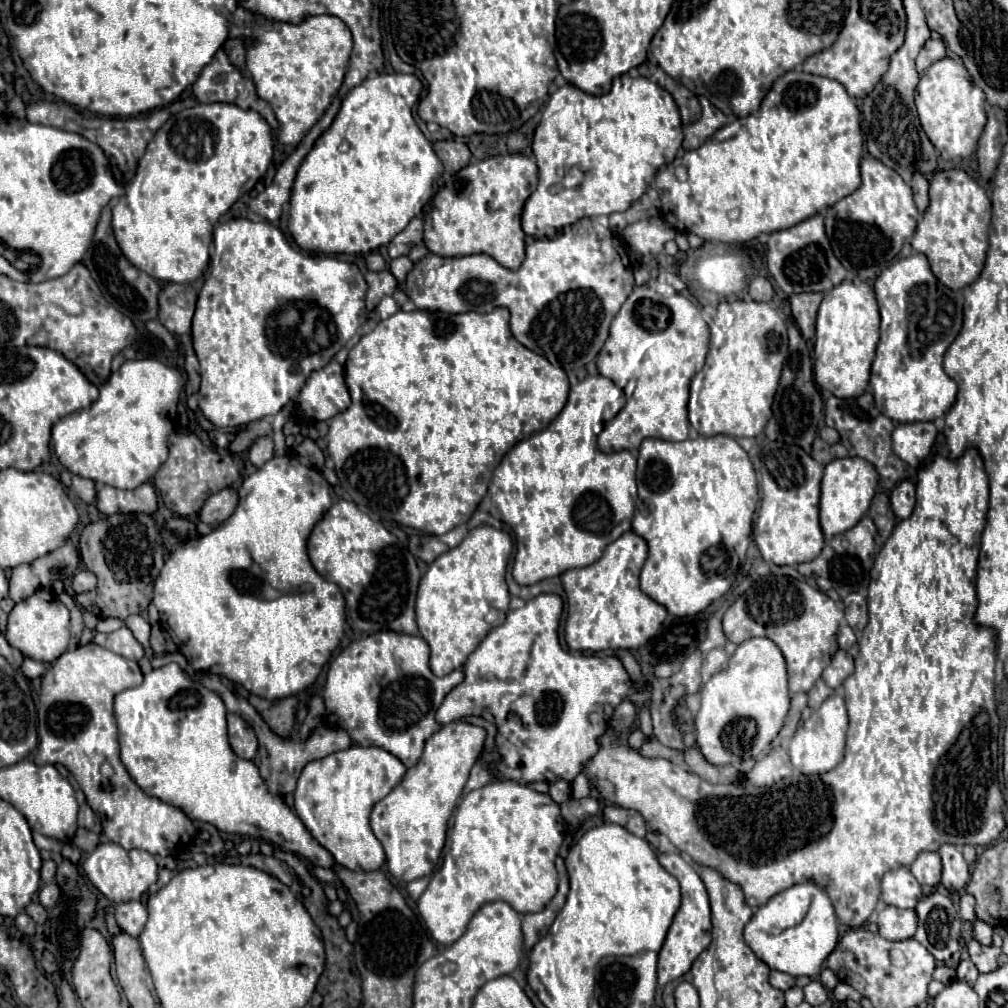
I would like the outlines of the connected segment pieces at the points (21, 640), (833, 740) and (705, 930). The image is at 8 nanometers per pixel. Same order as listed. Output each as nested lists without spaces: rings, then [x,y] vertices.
[[[37,590],[33,596],[15,604],[15,608],[9,614],[5,638],[13,648],[21,650],[23,656],[51,664],[53,660],[57,660],[67,650],[67,644],[69,644],[69,610],[63,606],[61,600],[47,598],[43,594],[43,590]]]
[[[839,694],[829,696],[819,710],[815,710],[795,732],[789,744],[791,764],[801,774],[825,774],[833,770],[843,760],[845,748],[845,734],[847,734],[847,708],[845,700]]]
[[[659,852],[657,858],[659,858],[659,864],[679,880],[681,894],[683,894],[681,908],[677,910],[677,914],[673,918],[673,924],[667,932],[665,944],[659,952],[657,976],[659,976],[659,984],[665,986],[667,982],[685,976],[689,972],[691,964],[701,954],[701,950],[705,950],[705,946],[709,946],[709,942],[711,942],[711,906],[709,906],[709,896],[707,896],[703,880],[699,878],[697,870],[693,868],[693,864],[685,856],[681,856],[677,852],[669,852],[669,854]]]

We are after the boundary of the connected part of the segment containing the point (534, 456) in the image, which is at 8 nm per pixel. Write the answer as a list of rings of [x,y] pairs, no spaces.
[[[597,374],[597,376],[587,376],[587,378],[581,380],[577,386],[571,388],[569,400],[567,400],[565,408],[563,408],[561,414],[547,426],[547,430],[537,432],[537,434],[533,434],[533,436],[529,436],[529,438],[517,442],[517,444],[505,454],[505,458],[501,460],[501,464],[495,468],[493,478],[491,478],[491,484],[489,484],[489,496],[491,496],[491,500],[497,504],[497,508],[499,508],[499,512],[501,512],[501,520],[513,528],[515,538],[517,538],[517,554],[515,554],[515,564],[513,564],[513,578],[515,578],[517,584],[529,586],[529,584],[535,584],[535,582],[545,580],[545,578],[561,576],[565,570],[589,566],[589,564],[597,562],[597,558],[601,558],[601,554],[603,554],[605,546],[609,546],[609,542],[615,542],[621,534],[625,534],[627,530],[631,530],[631,520],[633,520],[635,500],[637,498],[636,457],[627,450],[603,454],[603,452],[597,448],[597,434],[603,430],[608,421],[617,415],[625,405],[625,402],[626,398],[623,390],[615,386],[609,378],[599,376],[599,374]]]

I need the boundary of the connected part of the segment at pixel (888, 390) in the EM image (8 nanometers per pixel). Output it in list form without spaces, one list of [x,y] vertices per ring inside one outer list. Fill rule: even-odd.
[[[925,254],[891,264],[875,280],[881,312],[881,338],[871,366],[870,386],[881,414],[899,424],[931,422],[947,414],[957,384],[943,370],[943,354],[963,326],[963,294],[943,286],[931,272]]]

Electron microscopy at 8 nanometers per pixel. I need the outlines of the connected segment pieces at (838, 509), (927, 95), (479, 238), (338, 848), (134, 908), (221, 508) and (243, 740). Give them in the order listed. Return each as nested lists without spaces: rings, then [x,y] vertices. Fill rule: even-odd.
[[[835,458],[825,466],[825,474],[821,480],[821,506],[819,518],[825,538],[841,534],[853,528],[863,514],[869,510],[869,504],[875,496],[877,488],[877,472],[871,464],[861,458]]]
[[[951,58],[935,62],[923,72],[915,92],[917,92],[915,104],[921,126],[929,140],[933,142],[933,146],[937,146],[941,156],[945,160],[971,156],[977,148],[977,140],[985,128],[987,116],[985,116],[985,94],[981,88],[977,90],[965,66]]]
[[[523,154],[491,156],[461,168],[431,200],[425,246],[437,256],[489,254],[501,266],[517,270],[525,260],[521,210],[537,186],[537,164]]]
[[[353,744],[303,768],[295,788],[295,813],[311,836],[333,854],[339,866],[365,872],[379,870],[385,862],[385,852],[369,826],[369,814],[375,802],[401,782],[405,770],[403,762],[387,750]]]
[[[125,902],[125,904],[117,906],[115,918],[117,918],[117,924],[123,932],[137,938],[141,934],[141,930],[145,928],[147,908],[141,902]]]
[[[225,488],[213,496],[209,496],[199,512],[199,520],[209,524],[209,526],[219,526],[221,522],[225,522],[233,512],[235,512],[235,506],[237,506],[237,492],[231,490],[231,488]]]
[[[227,714],[229,722],[229,744],[233,752],[245,760],[253,760],[257,754],[257,736],[255,730],[239,716],[239,714]]]

